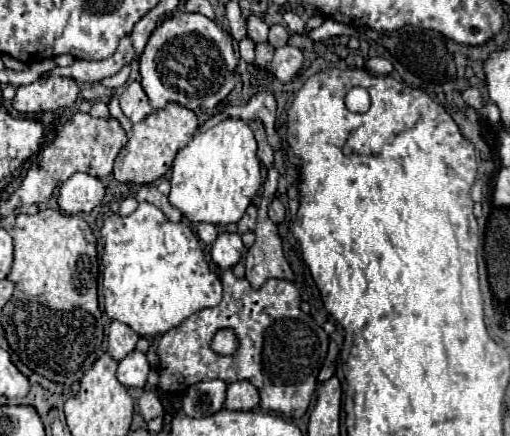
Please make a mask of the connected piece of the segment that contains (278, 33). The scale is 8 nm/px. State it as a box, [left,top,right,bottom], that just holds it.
[269,24,289,48]

